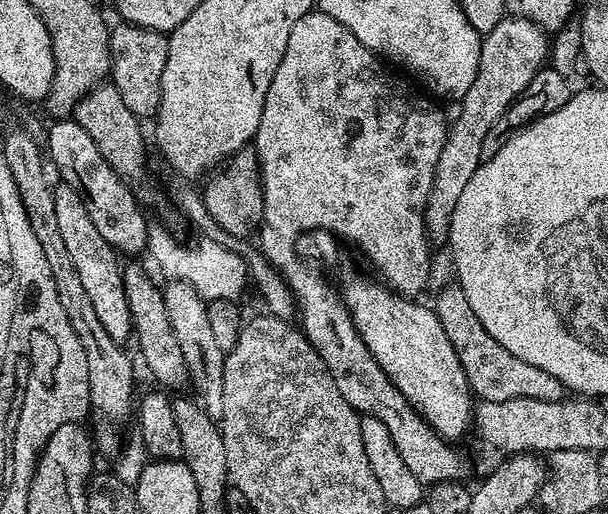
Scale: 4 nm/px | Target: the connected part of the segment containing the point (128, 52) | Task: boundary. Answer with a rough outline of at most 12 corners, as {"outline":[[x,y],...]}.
{"outline":[[112,34],[113,90],[140,121],[154,120],[164,36]]}

